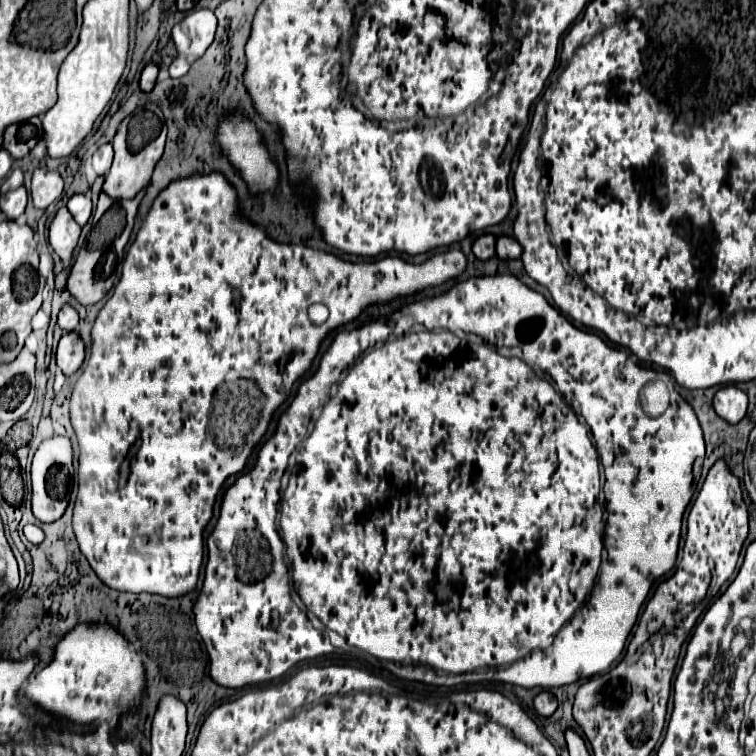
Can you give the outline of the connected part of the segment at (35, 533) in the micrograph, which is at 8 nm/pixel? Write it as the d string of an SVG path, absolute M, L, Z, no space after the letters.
M26 525L23 531L27 540L33 544L40 544L45 538L44 532L37 525Z

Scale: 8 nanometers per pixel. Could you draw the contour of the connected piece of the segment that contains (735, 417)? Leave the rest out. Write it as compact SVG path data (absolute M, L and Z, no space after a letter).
M735 385L721 387L715 393L713 409L715 409L715 413L721 419L725 419L727 423L735 425L735 423L739 423L745 417L745 411L747 411L747 395L739 387L735 387Z

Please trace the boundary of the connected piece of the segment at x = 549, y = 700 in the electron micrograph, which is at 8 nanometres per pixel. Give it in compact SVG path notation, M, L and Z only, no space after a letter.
M541 691L537 697L535 697L535 709L539 715L543 717L551 717L557 709L557 699L549 693L549 691Z

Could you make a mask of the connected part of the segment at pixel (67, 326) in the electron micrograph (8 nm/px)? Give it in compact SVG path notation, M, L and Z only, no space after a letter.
M65 305L61 311L59 311L59 327L63 329L63 333L69 333L73 329L77 329L79 325L79 313L73 305Z

